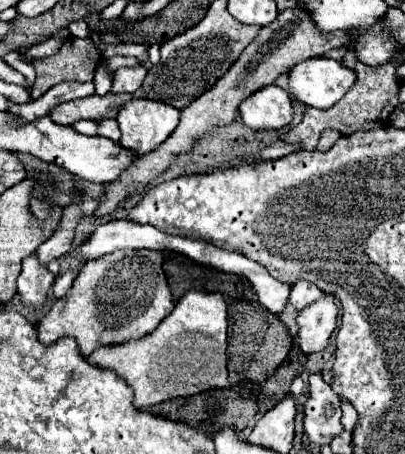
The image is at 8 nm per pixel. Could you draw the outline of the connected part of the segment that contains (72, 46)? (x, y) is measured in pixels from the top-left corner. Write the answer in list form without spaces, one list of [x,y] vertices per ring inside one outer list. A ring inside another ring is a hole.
[[[70,36],[62,48],[46,58],[32,60],[36,82],[30,90],[32,100],[38,100],[46,90],[60,82],[88,82],[94,78],[96,66],[102,62],[102,52],[90,38]]]

